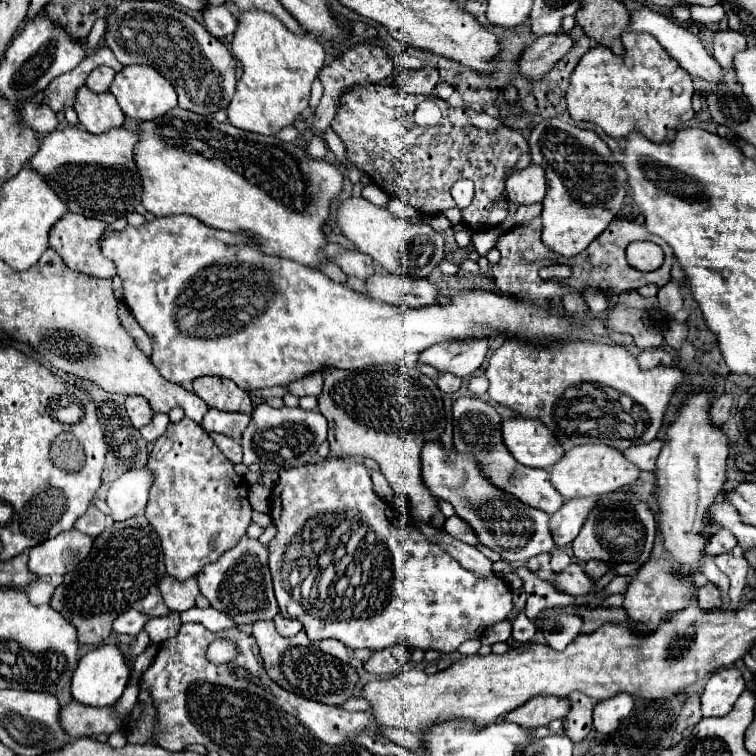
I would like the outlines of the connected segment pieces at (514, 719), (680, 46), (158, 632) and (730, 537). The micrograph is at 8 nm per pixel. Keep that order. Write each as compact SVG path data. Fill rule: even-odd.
M533 697L527 705L515 709L515 713L507 713L503 721L521 725L525 729L535 729L541 725L549 725L553 719L565 719L571 709L571 701L567 697Z
M641 9L641 11L631 13L631 25L629 25L629 29L631 29L631 31L647 31L647 33L651 33L651 35L669 51L669 55L673 55L673 57L679 61L679 65L681 65L687 73L691 73L693 77L699 77L699 79L703 79L703 81L707 81L707 83L711 83L711 81L725 81L723 69L721 69L719 63L705 51L705 47L703 47L703 43L699 41L699 37L697 37L695 33L691 33L689 29L685 29L685 27L681 27L681 25L675 25L671 19L659 15L659 13L655 13L655 11L651 11L651 9Z
M169 613L165 617L151 617L145 625L145 631L153 643L163 643L165 639L175 637L179 633L179 627L179 613Z
M719 529L715 535L711 535L709 543L707 543L707 553L709 555L723 555L723 553L729 553L731 549L735 549L737 541L735 541L735 535L727 529Z

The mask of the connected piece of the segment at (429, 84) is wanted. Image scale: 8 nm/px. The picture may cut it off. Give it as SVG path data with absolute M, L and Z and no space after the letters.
M423 67L419 71L405 71L395 79L395 85L409 93L433 93L439 83L439 73L433 67Z

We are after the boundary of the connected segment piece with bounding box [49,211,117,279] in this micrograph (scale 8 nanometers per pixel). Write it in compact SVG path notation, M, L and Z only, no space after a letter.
M65 213L51 229L51 235L49 235L49 243L51 247L63 257L63 261L71 267L71 269L77 269L77 271L83 271L87 275L93 275L93 277L115 277L115 263L113 261L107 261L103 255L101 255L101 249L99 249L99 239L101 235L105 233L107 225L103 221L97 221L97 219L87 219L83 215L77 215L77 213Z

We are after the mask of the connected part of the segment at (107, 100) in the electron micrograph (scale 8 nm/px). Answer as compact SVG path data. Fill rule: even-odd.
M81 87L75 101L75 111L79 115L81 125L89 133L107 133L109 129L117 129L125 121L125 113L121 111L113 93L91 93L87 87Z

